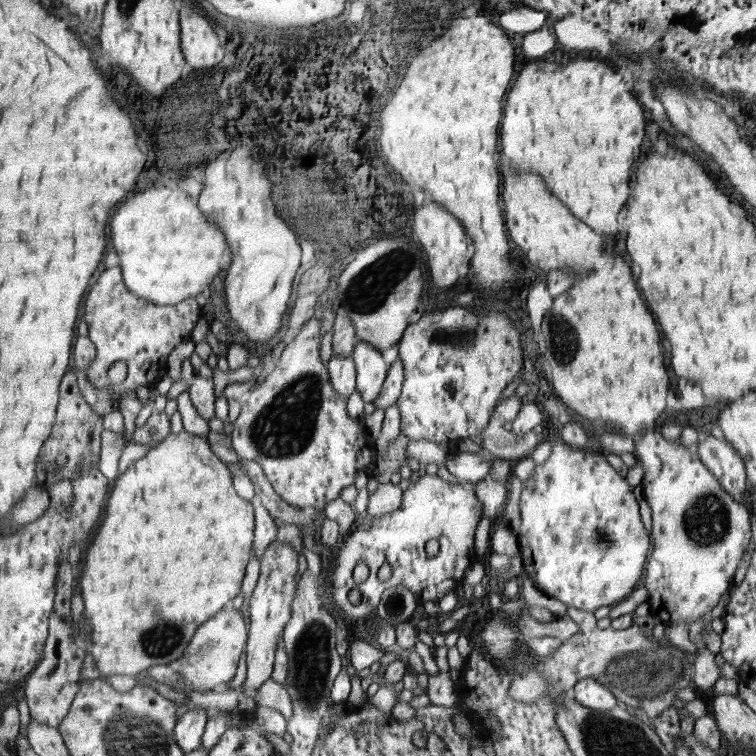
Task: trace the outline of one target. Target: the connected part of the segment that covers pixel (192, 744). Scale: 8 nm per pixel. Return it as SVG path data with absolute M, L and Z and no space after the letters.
M197 707L194 710L188 710L176 722L175 738L180 750L184 753L189 753L197 750L202 745L202 736L208 720L206 710Z

